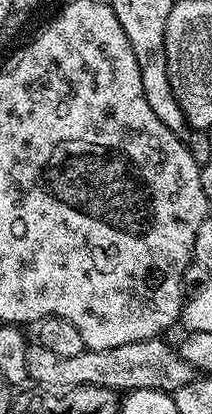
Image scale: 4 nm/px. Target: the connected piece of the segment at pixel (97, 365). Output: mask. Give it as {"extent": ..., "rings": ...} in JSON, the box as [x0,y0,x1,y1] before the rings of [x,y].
{"extent":[27,337,195,395],"rings":[[[152,337],[139,343],[123,343],[123,347],[110,349],[84,349],[79,355],[55,355],[47,347],[33,343],[27,351],[29,360],[29,381],[46,385],[49,391],[64,391],[80,385],[107,387],[118,391],[150,389],[170,395],[179,387],[195,380],[195,370],[187,359],[183,359],[161,337]]]}

